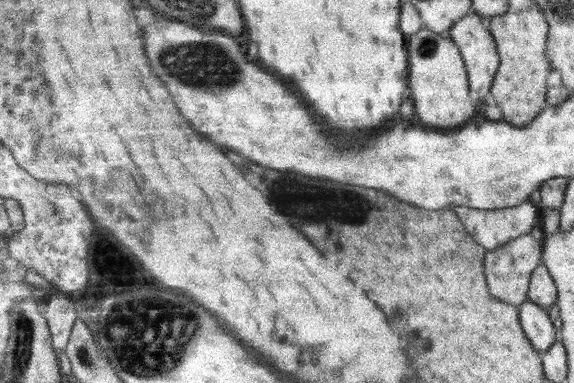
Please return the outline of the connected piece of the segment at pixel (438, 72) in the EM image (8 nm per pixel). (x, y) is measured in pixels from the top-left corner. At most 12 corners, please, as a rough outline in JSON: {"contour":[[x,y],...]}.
{"contour":[[427,27],[412,35],[419,119],[459,127],[475,115],[459,46]]}

